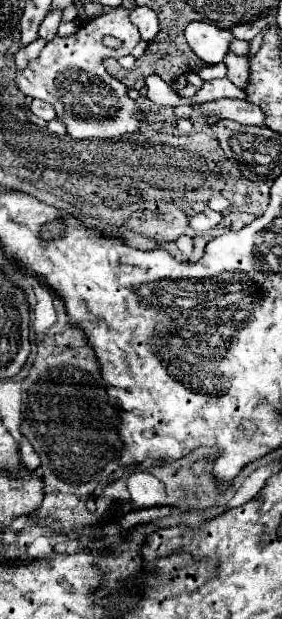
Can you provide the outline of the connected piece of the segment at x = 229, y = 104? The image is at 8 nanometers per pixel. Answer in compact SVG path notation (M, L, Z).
M223 98L223 100L199 104L199 108L207 118L213 118L213 120L235 120L239 124L261 124L261 126L265 126L263 116L261 116L261 108L257 108L255 104L251 104L247 100Z

